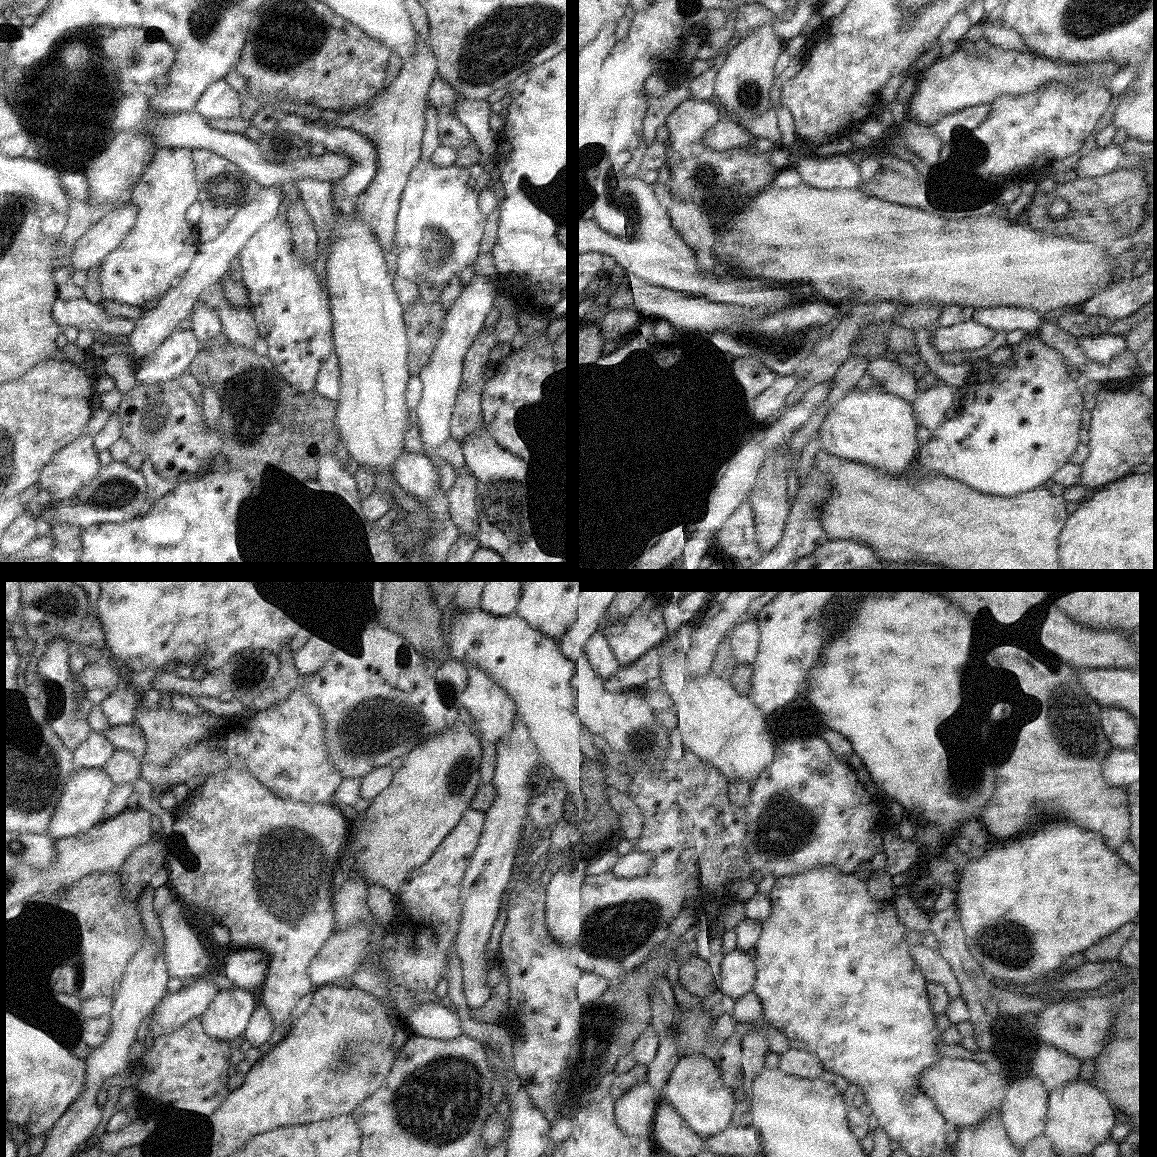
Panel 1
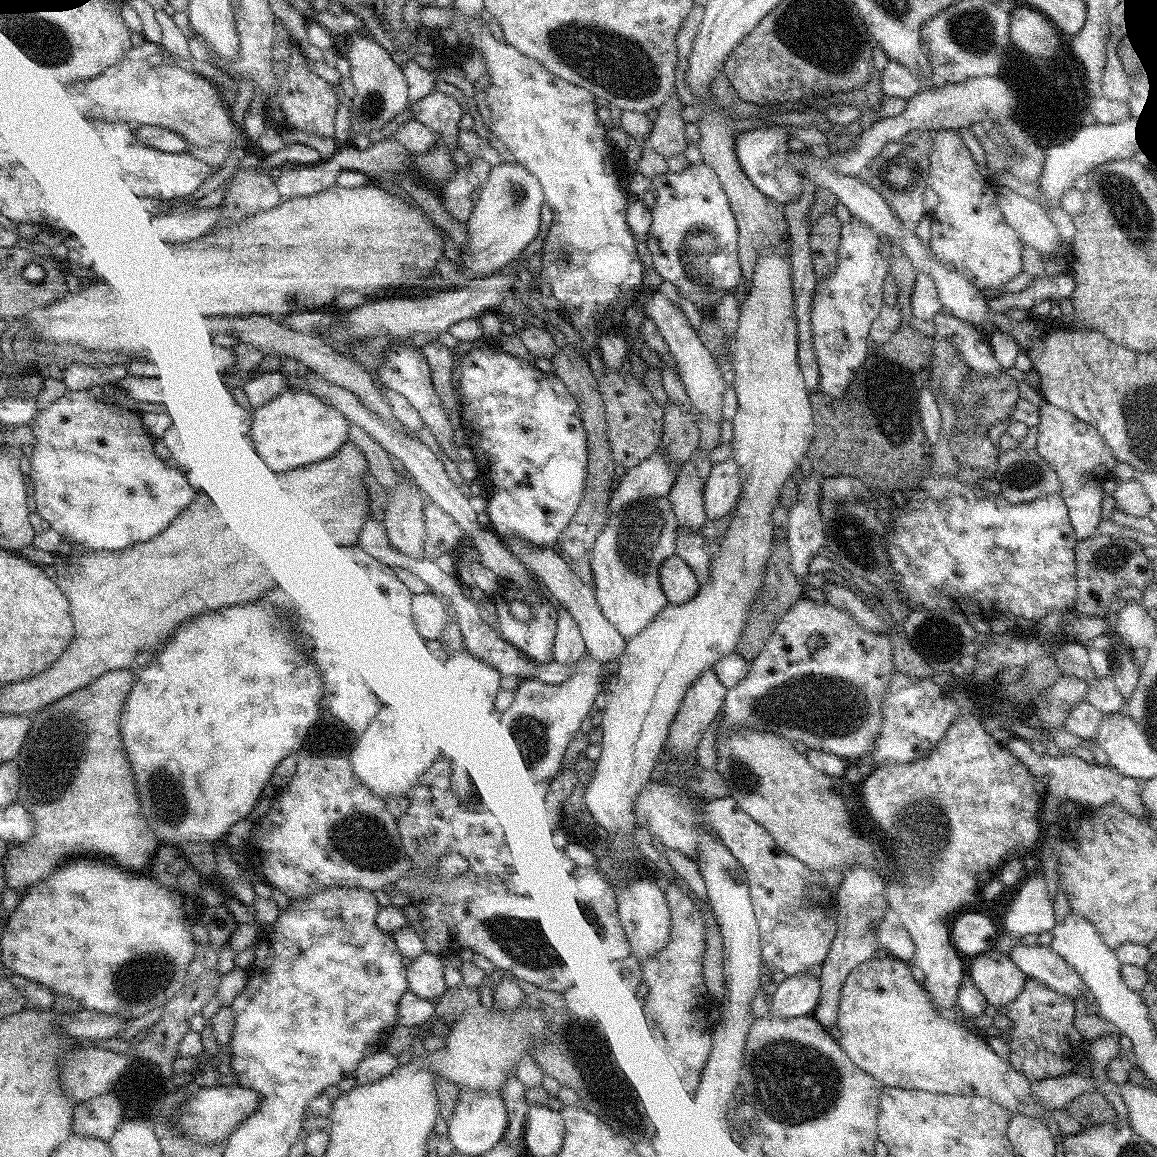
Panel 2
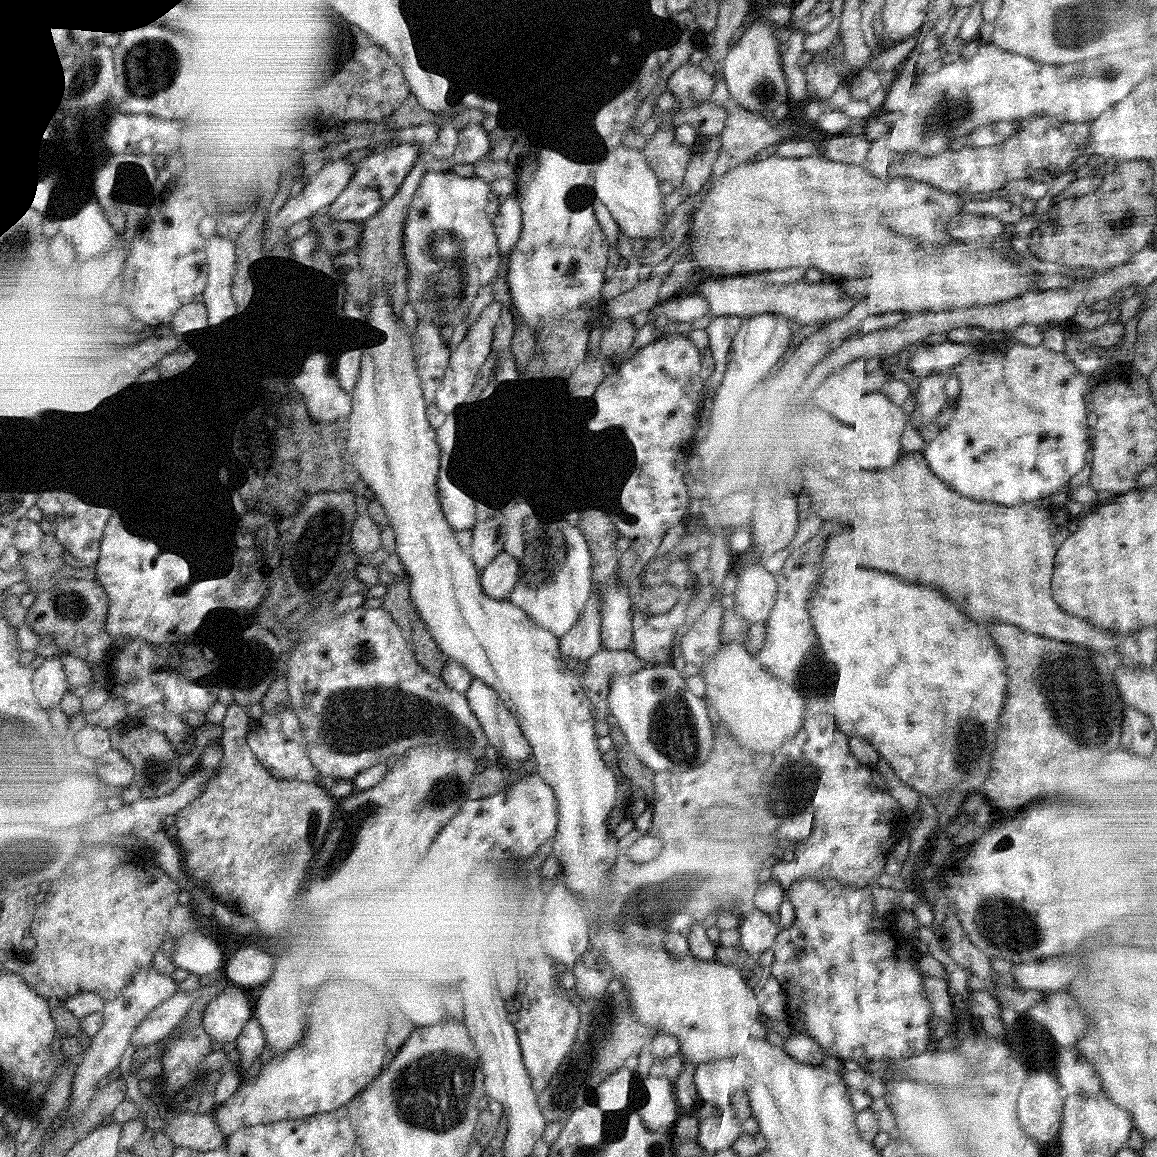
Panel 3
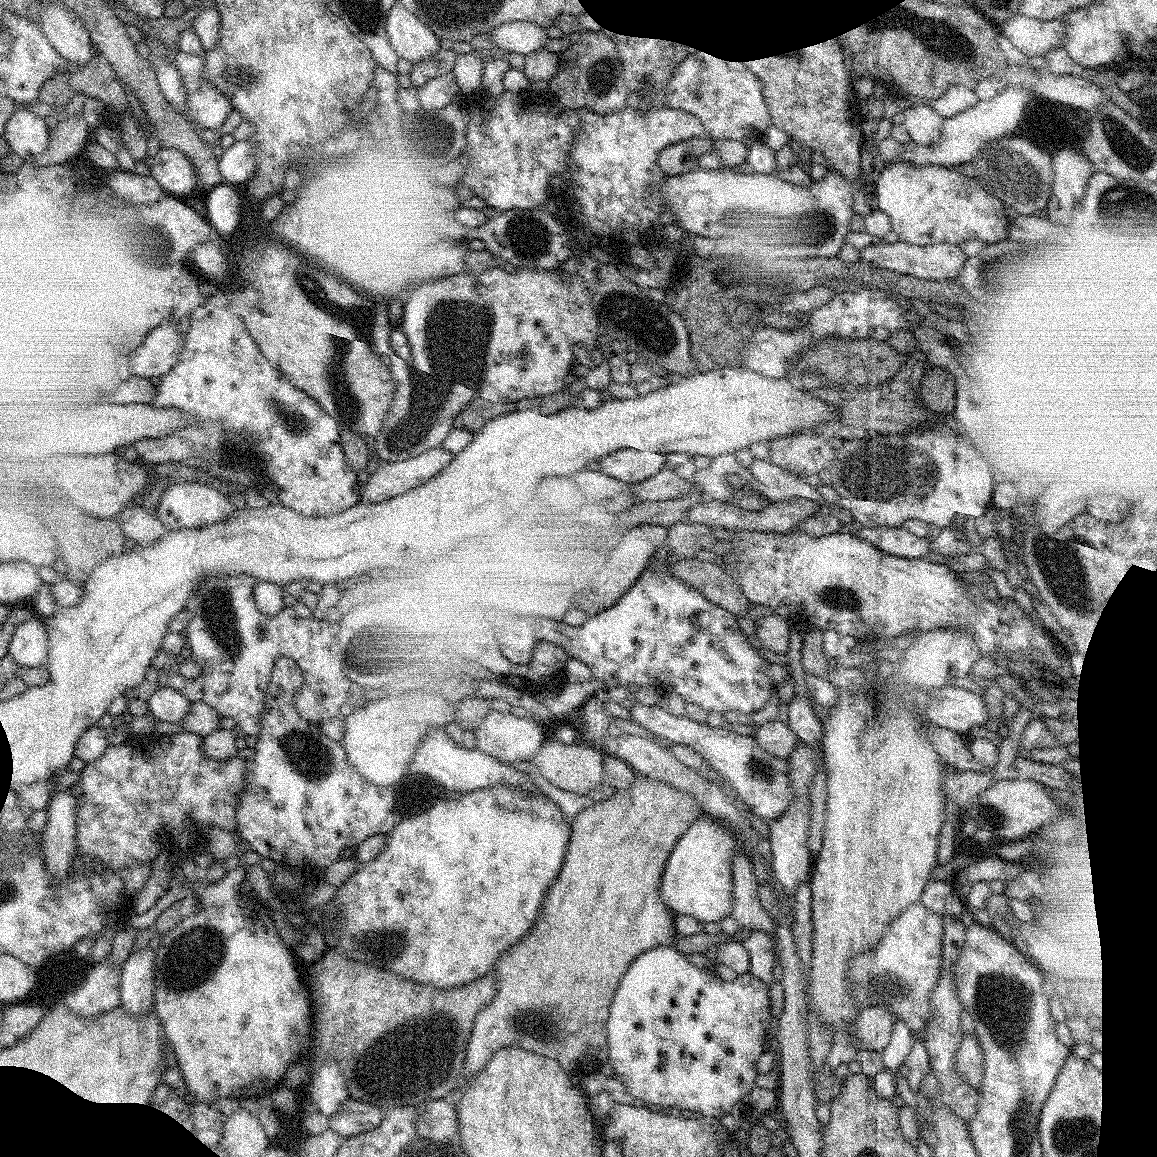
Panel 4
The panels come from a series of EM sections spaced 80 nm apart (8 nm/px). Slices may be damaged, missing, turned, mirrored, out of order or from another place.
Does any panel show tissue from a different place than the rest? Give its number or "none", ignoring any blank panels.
none

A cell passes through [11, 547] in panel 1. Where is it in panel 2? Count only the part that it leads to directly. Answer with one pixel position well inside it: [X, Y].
[1131, 498]

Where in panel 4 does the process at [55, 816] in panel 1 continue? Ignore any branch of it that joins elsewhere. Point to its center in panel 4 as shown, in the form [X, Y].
[411, 38]

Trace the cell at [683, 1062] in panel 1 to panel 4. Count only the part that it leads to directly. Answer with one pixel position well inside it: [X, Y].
[28, 646]

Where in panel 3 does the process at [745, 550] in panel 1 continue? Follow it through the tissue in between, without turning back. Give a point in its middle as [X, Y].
[735, 510]

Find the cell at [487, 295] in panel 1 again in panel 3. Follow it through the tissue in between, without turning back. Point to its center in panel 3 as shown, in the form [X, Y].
[455, 384]

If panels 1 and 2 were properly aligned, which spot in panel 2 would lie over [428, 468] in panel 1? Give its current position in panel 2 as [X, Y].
[721, 475]

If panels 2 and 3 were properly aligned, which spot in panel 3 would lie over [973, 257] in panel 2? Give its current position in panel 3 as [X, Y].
[170, 287]

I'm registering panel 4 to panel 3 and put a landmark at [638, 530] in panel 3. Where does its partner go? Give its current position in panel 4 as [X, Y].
[586, 635]

